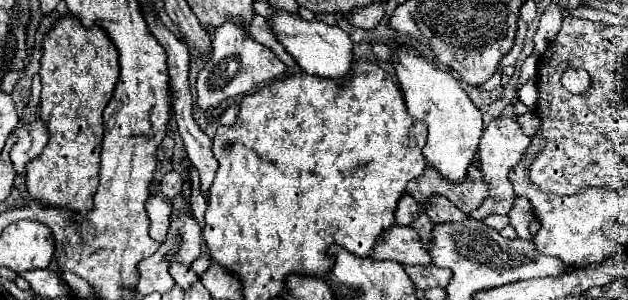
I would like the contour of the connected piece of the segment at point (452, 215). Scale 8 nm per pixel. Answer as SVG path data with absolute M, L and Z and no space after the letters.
M436 196L436 198L432 200L432 206L430 206L430 210L428 210L428 216L430 216L430 220L432 220L434 226L446 224L446 222L462 222L462 220L468 218L468 216L466 216L464 212L460 212L452 202L448 202L446 198L440 198L440 196Z

